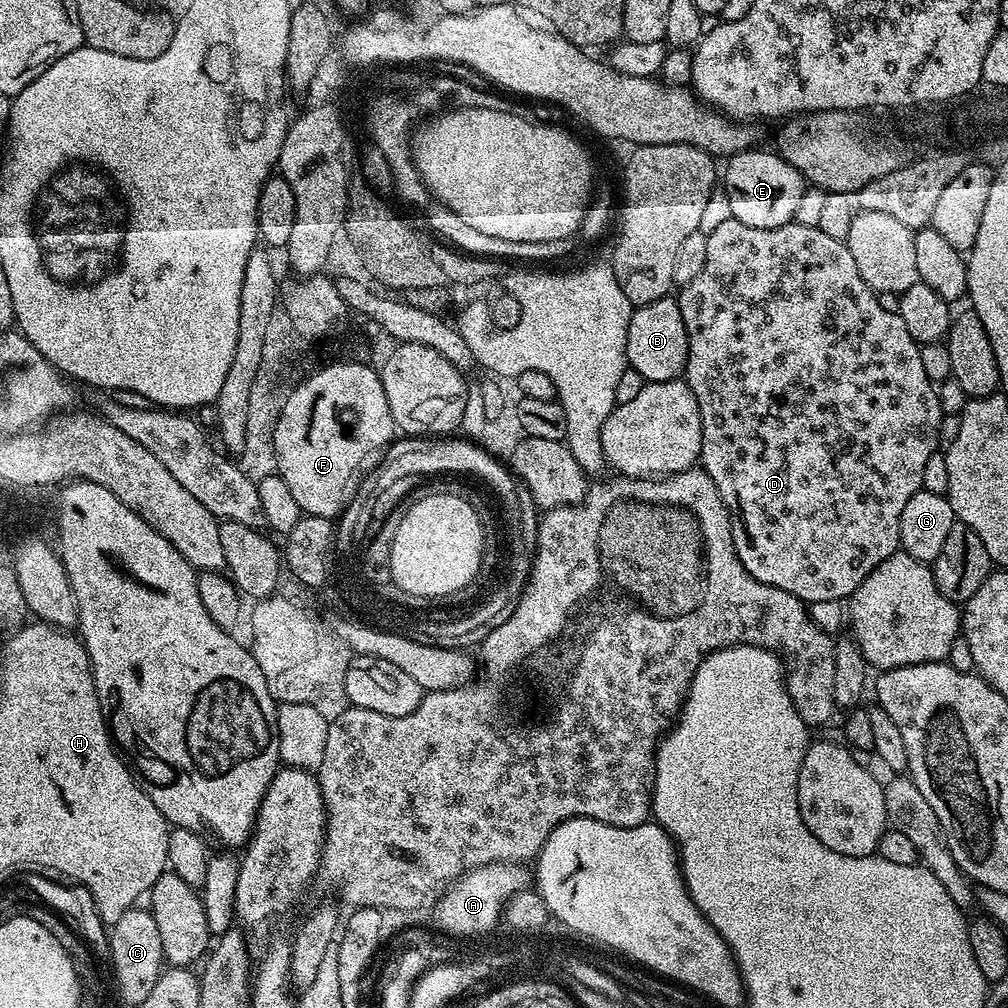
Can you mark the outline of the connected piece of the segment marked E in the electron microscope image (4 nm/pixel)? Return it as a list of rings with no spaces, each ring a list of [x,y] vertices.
[[[745,150],[736,153],[722,168],[722,190],[730,198],[732,219],[755,228],[780,228],[791,224],[798,214],[806,187],[804,175],[775,151]]]

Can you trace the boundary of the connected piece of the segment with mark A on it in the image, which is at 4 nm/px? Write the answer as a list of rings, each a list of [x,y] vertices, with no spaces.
[[[487,864],[452,881],[441,891],[434,905],[439,931],[457,938],[476,936],[479,932],[491,933],[501,922],[509,900],[529,887],[530,872],[524,868],[527,867],[520,864]]]

